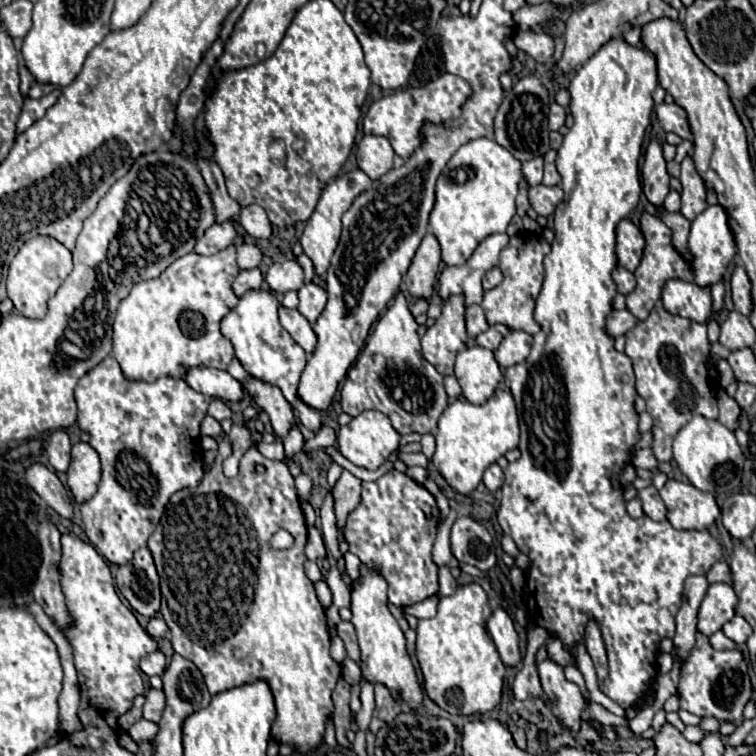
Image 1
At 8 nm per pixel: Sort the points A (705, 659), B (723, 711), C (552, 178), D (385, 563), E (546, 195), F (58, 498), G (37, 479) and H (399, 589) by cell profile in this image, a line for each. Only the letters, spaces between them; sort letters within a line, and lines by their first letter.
A B
C
D H
E
F G

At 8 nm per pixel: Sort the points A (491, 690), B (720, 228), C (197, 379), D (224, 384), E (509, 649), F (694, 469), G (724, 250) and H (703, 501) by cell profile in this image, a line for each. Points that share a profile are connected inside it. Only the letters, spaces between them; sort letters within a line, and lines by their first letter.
A
B G
C D
E
F
H

